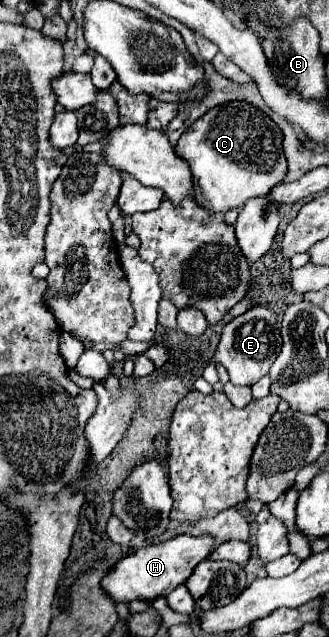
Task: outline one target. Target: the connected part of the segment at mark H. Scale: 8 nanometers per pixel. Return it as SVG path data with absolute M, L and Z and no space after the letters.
M175 535L169 541L157 543L157 545L147 545L137 549L135 553L129 553L127 557L123 557L101 581L105 593L109 597L113 597L115 601L125 601L131 603L133 599L145 599L145 601L153 601L169 591L173 591L177 585L185 583L187 577L193 573L193 569L197 567L197 563L205 561L209 555L209 559L227 559L239 565L245 565L251 559L251 545L247 541L227 541L223 545L219 545L215 549L215 539L211 535Z

